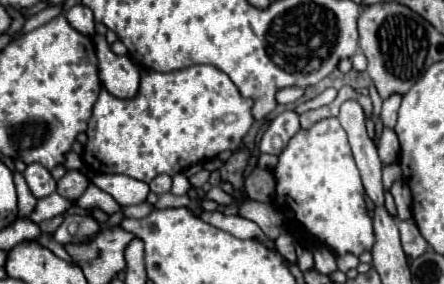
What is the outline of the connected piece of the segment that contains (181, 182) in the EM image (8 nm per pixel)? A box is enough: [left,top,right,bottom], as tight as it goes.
[172,174,192,196]

